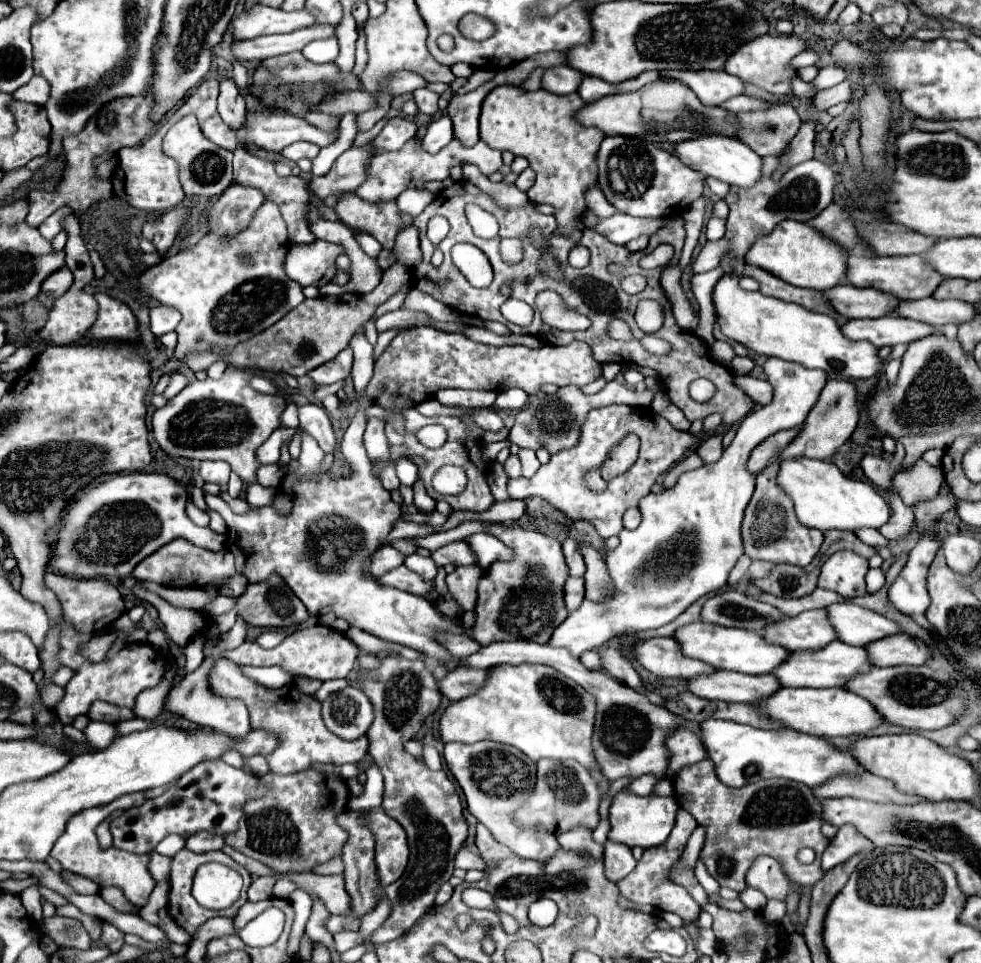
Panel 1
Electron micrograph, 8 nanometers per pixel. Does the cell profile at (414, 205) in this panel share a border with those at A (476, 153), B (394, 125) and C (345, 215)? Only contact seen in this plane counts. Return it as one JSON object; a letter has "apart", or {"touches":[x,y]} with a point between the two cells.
{"A":{"touches":[409,188]},"B":"apart","C":{"touches":[401,211]}}

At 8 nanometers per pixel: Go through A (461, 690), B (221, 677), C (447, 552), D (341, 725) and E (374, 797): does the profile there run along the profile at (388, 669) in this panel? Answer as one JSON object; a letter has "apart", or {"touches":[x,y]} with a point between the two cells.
{"A":{"touches":[438,687]},"B":{"touches":[367,743]},"C":"apart","D":{"touches":[370,703]},"E":{"touches":[382,779]}}

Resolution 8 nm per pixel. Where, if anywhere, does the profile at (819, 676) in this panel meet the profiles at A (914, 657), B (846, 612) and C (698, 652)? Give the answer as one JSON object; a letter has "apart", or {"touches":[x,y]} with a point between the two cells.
{"A":{"touches":[866,657]},"B":{"touches":[849,644]},"C":{"touches":[780,663]}}

